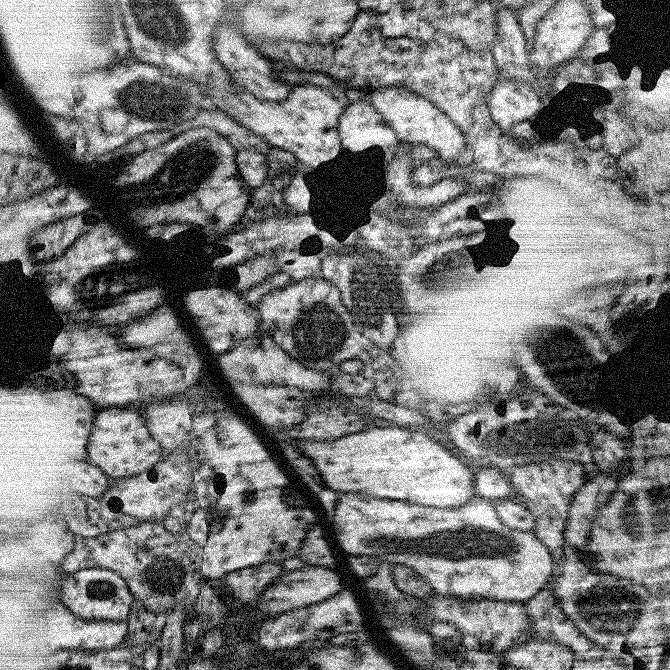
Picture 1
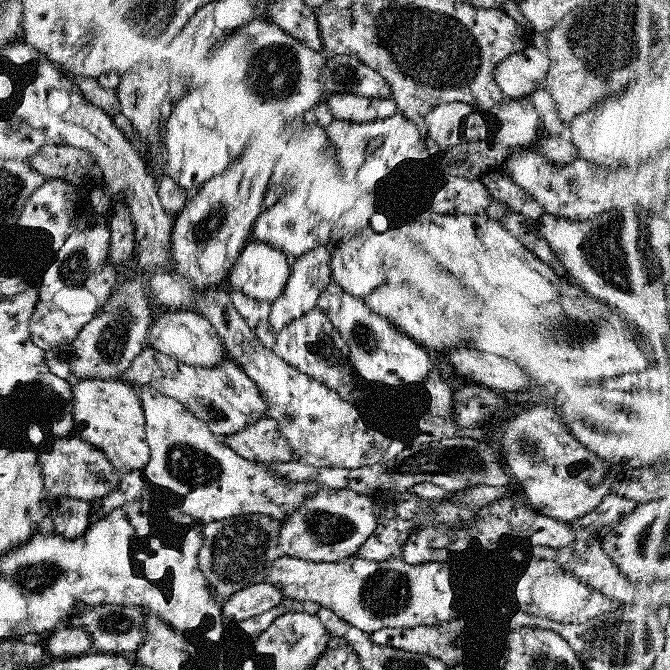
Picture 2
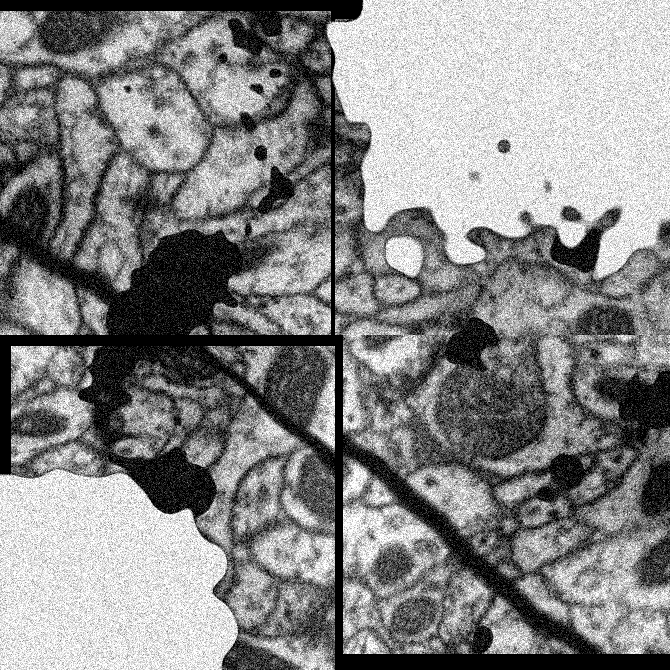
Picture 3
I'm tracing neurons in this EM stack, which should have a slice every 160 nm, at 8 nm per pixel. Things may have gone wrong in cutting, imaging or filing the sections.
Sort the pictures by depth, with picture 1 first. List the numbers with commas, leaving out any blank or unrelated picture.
1, 2, 3

